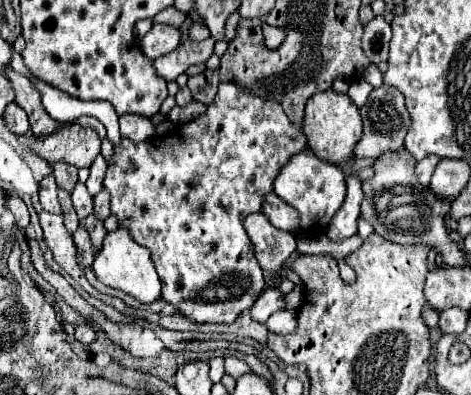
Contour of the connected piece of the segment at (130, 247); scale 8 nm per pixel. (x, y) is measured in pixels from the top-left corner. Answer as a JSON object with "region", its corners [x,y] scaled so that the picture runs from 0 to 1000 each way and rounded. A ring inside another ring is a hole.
{"region":[[[246,580],[225,595],[221,625],[204,641],[195,686],[212,716],[280,747],[297,767],[327,767],[340,757],[340,706],[318,656],[318,641],[301,620],[293,620],[272,585]]]}

